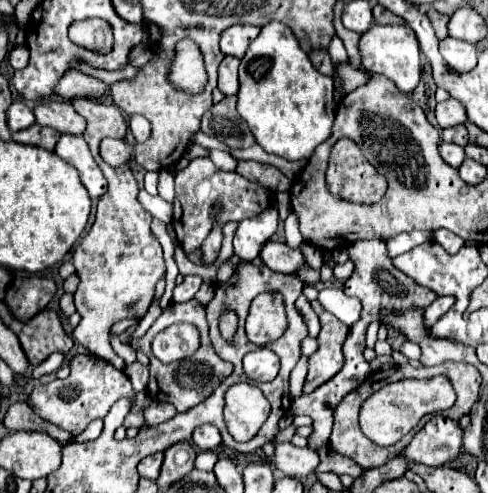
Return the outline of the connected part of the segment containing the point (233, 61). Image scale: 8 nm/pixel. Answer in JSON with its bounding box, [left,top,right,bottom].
[218,57,238,95]

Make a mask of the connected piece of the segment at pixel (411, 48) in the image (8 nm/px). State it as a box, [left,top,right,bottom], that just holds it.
[360,25,420,93]

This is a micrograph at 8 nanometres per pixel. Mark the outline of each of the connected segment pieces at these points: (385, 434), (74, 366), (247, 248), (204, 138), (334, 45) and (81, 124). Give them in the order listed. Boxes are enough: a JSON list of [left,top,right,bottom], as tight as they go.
[[360,375,455,445],[28,353,134,435],[234,207,278,261],[190,131,230,153],[328,35,348,65],[34,99,86,135]]

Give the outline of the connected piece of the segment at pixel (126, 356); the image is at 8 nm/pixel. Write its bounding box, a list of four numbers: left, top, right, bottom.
[110,337,136,367]

